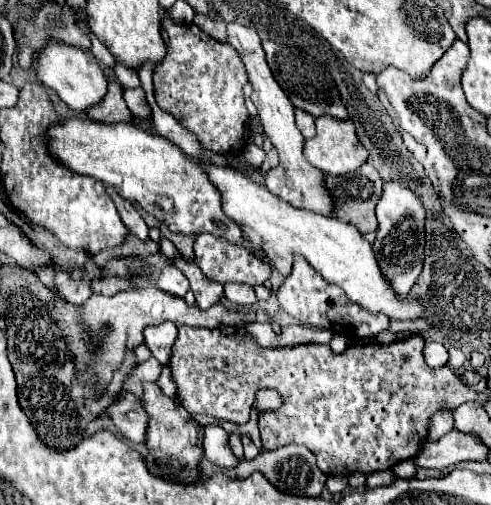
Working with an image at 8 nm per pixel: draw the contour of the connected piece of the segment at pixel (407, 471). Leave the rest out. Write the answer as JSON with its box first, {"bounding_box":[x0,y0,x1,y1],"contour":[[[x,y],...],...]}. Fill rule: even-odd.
{"bounding_box":[392,461,416,479],"contour":[[[402,461],[402,463],[396,463],[394,467],[392,467],[392,471],[394,471],[394,475],[396,477],[400,477],[400,479],[414,479],[416,477],[416,463],[412,463],[412,461]]]}

